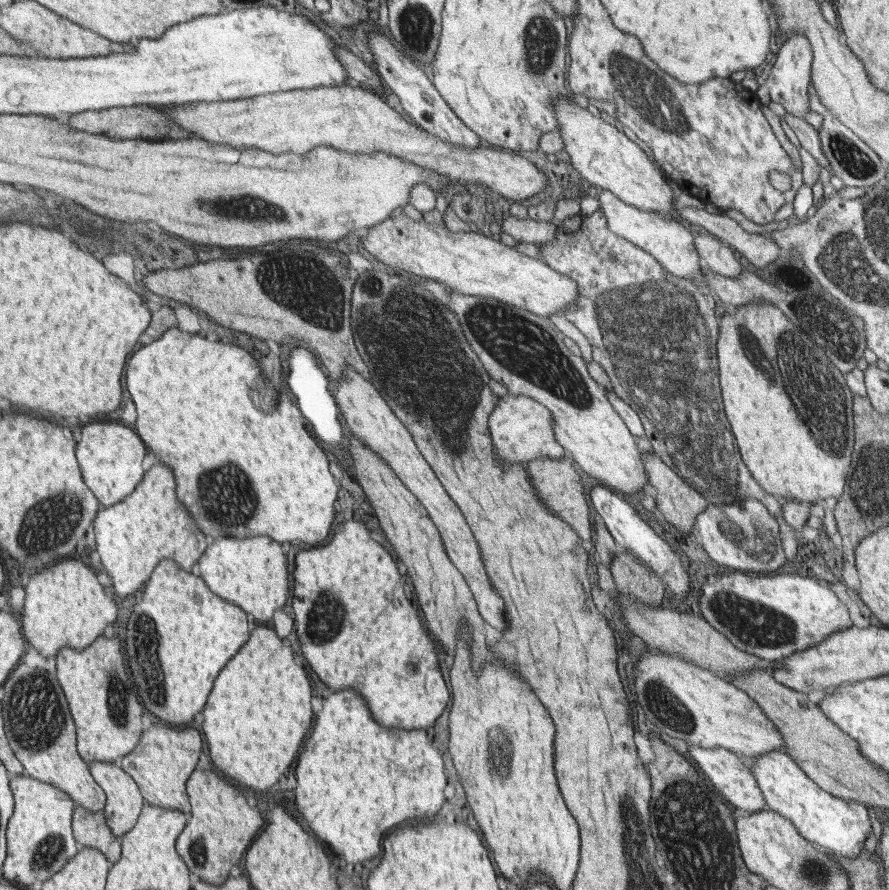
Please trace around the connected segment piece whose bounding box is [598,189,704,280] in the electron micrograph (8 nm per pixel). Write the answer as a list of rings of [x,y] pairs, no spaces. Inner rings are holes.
[[[601,189],[598,201],[602,203],[606,218],[609,218],[610,230],[621,235],[622,238],[629,239],[636,246],[642,247],[642,250],[649,251],[672,274],[678,274],[682,278],[703,280],[704,265],[694,248],[694,237],[681,223],[666,219],[657,211],[640,210],[636,206],[624,203],[608,190]]]

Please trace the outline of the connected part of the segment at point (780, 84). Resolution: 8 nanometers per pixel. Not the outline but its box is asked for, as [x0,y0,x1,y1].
[755,34,812,118]

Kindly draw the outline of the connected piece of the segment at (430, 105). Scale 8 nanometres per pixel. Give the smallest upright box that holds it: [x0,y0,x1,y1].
[368,30,483,148]

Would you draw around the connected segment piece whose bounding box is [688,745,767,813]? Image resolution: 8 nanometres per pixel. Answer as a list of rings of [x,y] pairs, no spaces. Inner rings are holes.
[[[688,745],[688,752],[694,759],[694,764],[702,769],[702,773],[706,774],[706,778],[710,779],[710,784],[722,793],[731,805],[741,813],[758,812],[767,808],[764,791],[757,781],[756,775],[753,773],[752,766],[745,761],[744,758],[737,755],[734,751],[724,748],[706,748],[696,745]]]

